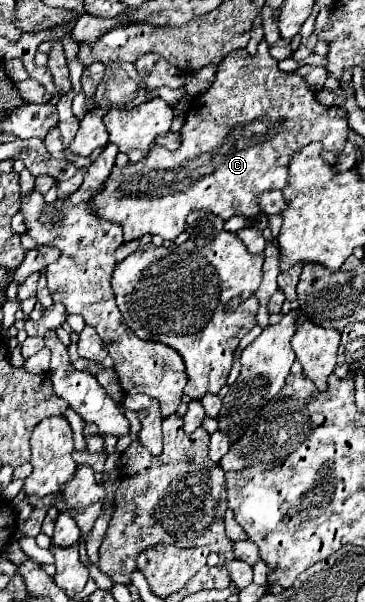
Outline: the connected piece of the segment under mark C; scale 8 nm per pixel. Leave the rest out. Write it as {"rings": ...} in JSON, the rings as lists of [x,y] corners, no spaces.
{"rings":[[[261,41],[255,55],[249,55],[245,49],[229,53],[223,65],[219,65],[217,79],[209,91],[191,101],[191,109],[187,111],[185,125],[181,129],[181,147],[169,151],[153,145],[139,163],[131,163],[125,169],[115,167],[105,185],[105,193],[93,201],[93,209],[97,209],[99,217],[121,223],[125,229],[125,241],[133,241],[145,233],[173,241],[183,233],[185,217],[195,209],[213,211],[221,219],[229,219],[233,215],[253,219],[261,213],[257,193],[265,189],[285,189],[289,157],[293,157],[299,147],[319,141],[323,145],[323,161],[333,165],[337,161],[337,153],[341,153],[347,143],[347,131],[349,125],[345,109],[325,109],[319,105],[315,95],[307,87],[303,89],[303,83],[297,81],[295,73],[285,73],[277,67],[277,61],[269,55],[267,41]]]}

